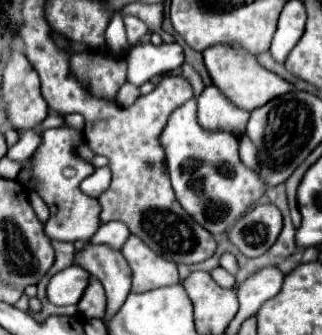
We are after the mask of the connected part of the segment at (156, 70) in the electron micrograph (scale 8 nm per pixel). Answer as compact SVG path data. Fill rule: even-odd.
M142 42L128 52L128 80L134 84L144 84L146 80L160 78L176 70L184 62L180 44L160 44Z

